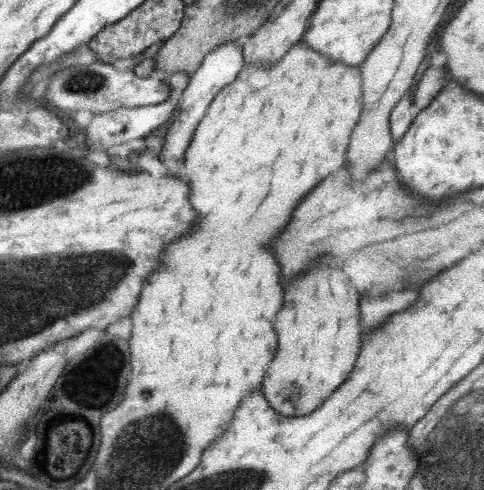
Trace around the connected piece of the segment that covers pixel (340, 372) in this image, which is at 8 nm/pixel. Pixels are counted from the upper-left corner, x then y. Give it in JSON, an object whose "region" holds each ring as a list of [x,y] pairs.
{"region":[[[326,257],[326,263],[328,263],[328,265],[320,265],[320,263],[312,265],[304,275],[300,275],[300,277],[296,277],[294,281],[288,283],[288,287],[286,287],[286,291],[284,291],[283,305],[276,313],[274,323],[272,323],[272,328],[274,328],[274,332],[276,332],[276,351],[266,368],[260,387],[262,395],[266,398],[266,402],[268,402],[268,406],[283,416],[298,417],[308,415],[310,412],[316,410],[316,407],[322,404],[324,399],[328,398],[328,396],[348,378],[358,357],[361,346],[360,330],[362,330],[359,320],[360,299],[358,293],[356,293],[354,287],[348,287],[348,279],[344,279],[344,273],[342,273],[336,265],[332,265],[332,263],[328,261],[328,257]]]}

